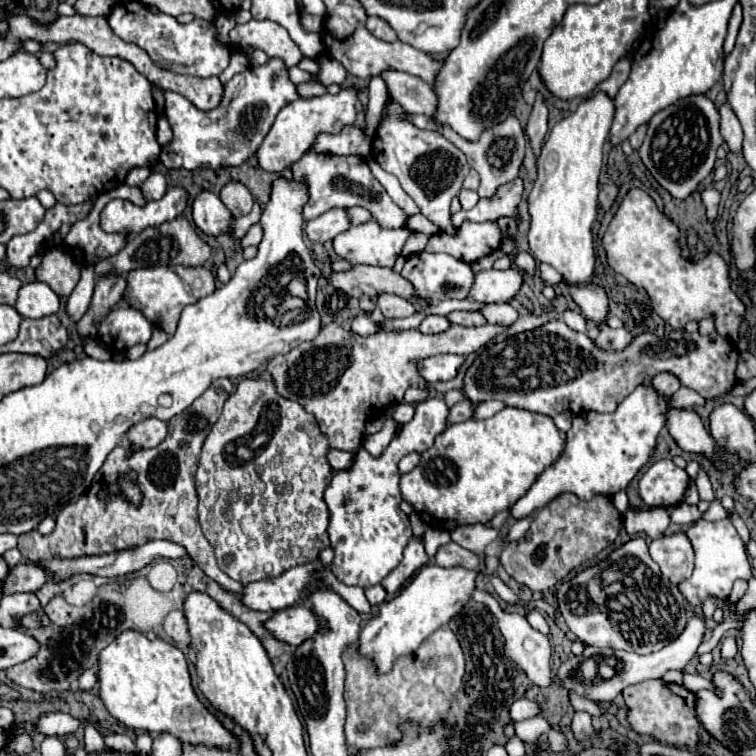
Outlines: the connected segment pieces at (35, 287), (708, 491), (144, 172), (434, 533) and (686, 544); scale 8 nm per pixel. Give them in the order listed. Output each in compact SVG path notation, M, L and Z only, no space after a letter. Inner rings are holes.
M31 282L19 290L19 300L15 304L23 318L43 318L59 310L59 296L45 282Z
M699 470L699 476L697 476L697 482L695 482L695 484L697 484L697 490L699 490L699 498L705 500L705 502L713 502L715 494L713 494L711 482L709 482L709 478L705 476L703 470Z
M133 168L129 174L127 174L127 184L129 186L139 186L139 184L143 184L143 180L147 178L151 174L151 168Z
M427 528L425 536L423 536L423 542L425 542L425 552L427 556L435 556L437 548L447 544L451 538L449 538L449 532L447 530L435 530L435 528Z
M677 530L649 544L651 558L661 566L661 572L675 584L687 580L693 570L693 548L687 534Z

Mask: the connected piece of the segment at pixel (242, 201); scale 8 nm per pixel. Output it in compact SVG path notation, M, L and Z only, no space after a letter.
M231 182L221 190L221 200L223 204L231 210L233 218L241 218L243 214L249 214L253 208L253 196L251 192L239 184L239 182Z

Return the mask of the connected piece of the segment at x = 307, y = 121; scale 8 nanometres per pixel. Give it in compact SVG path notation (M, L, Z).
M343 88L337 96L325 94L325 96L317 96L315 100L295 100L287 104L287 108L283 108L283 112L279 112L279 116L275 118L271 132L265 136L259 152L255 154L259 166L265 172L273 172L273 174L281 174L289 170L303 154L311 152L319 134L339 134L343 126L355 122L355 102L357 102L357 90Z

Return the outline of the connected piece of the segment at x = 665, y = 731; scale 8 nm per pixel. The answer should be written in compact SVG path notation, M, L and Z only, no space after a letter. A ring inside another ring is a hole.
M661 678L659 680L645 680L633 686L627 686L623 690L623 700L629 708L627 722L631 728L641 736L651 736L653 740L667 744L667 746L685 746L695 748L699 744L699 728L701 722L695 714L697 698L691 690L679 684L667 684ZM683 694L683 698L681 698Z

